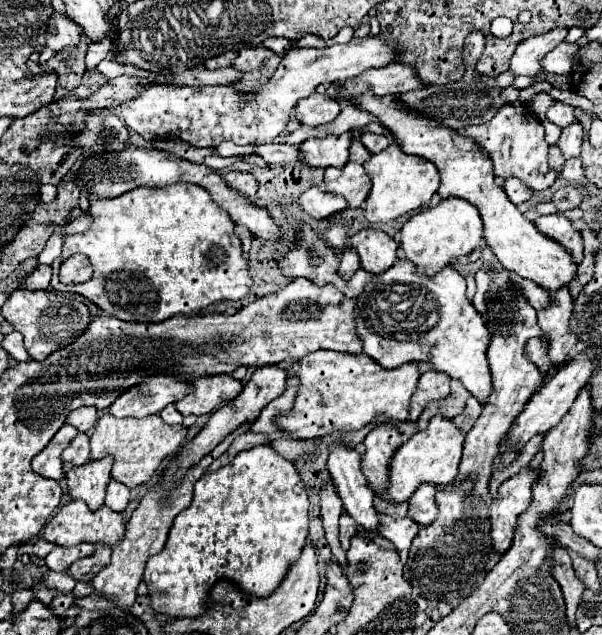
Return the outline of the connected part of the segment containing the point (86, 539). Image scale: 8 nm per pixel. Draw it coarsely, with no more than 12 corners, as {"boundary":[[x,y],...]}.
{"boundary":[[68,501],[42,533],[44,541],[72,547],[124,537],[122,513],[106,505],[92,513]]}

